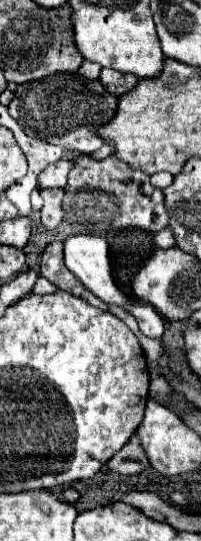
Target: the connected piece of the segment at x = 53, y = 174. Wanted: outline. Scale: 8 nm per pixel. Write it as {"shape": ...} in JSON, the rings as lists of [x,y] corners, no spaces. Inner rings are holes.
{"shape":[[[60,159],[54,165],[48,165],[40,175],[38,175],[38,185],[40,189],[50,189],[50,187],[66,187],[68,171],[72,167],[72,161]]]}

